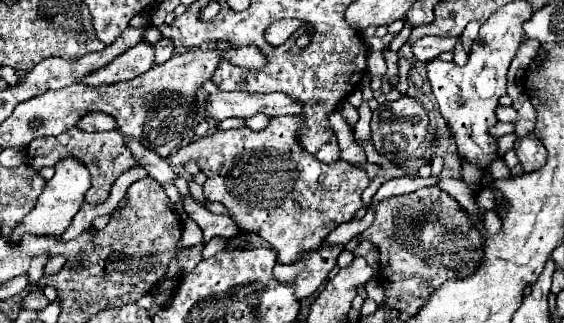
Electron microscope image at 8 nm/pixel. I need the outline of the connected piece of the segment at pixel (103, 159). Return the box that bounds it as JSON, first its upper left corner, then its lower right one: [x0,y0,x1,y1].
[26,128,138,204]

